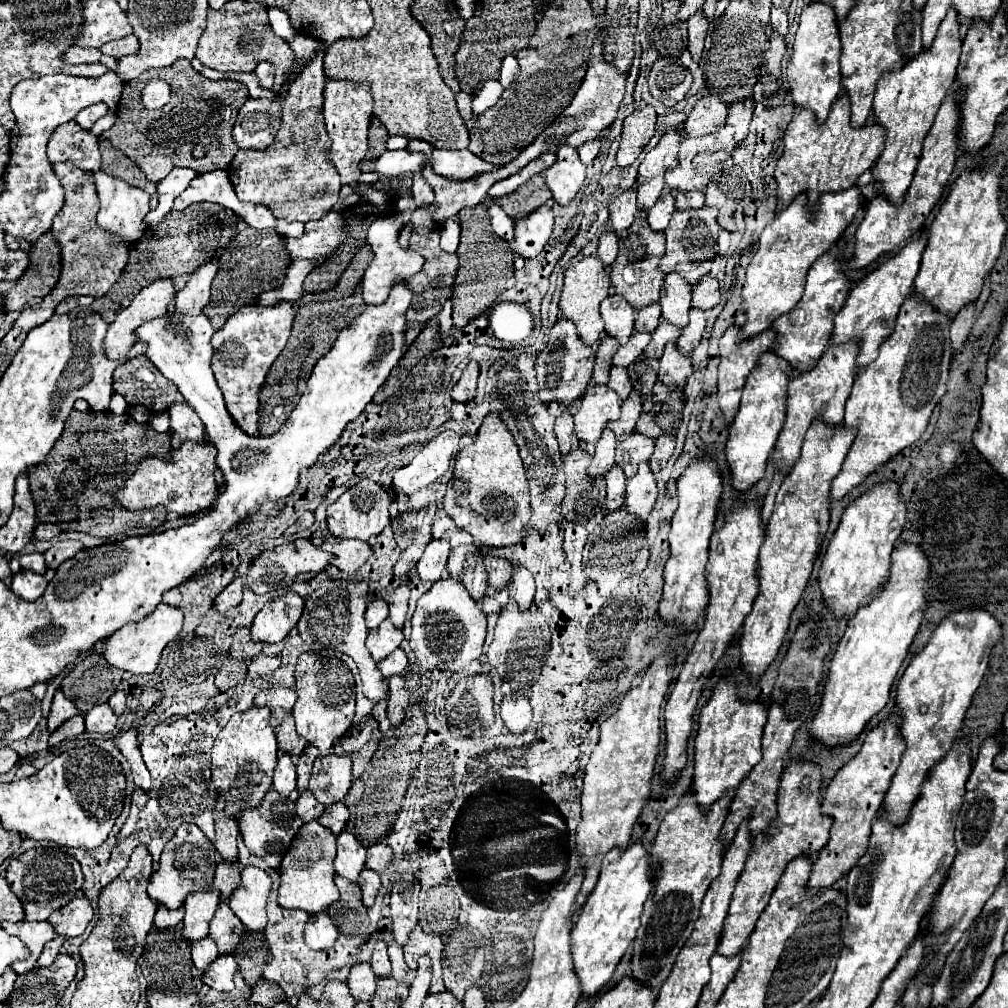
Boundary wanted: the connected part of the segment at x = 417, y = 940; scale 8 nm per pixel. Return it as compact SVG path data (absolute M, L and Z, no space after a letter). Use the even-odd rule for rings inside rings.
M414 927L414 931L410 933L410 939L406 941L404 945L404 959L406 959L406 965L410 969L418 969L418 959L422 955L428 955L432 959L432 981L436 983L438 981L438 987L434 987L432 983L432 991L442 991L444 989L444 983L442 983L442 949L444 949L444 943L438 935L432 935L432 933L424 933L422 927Z

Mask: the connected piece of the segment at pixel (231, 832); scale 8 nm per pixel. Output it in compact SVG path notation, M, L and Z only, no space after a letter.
M218 799L216 807L214 807L214 823L216 823L216 841L214 847L220 851L220 855L226 861L236 861L238 859L238 849L236 849L236 841L238 841L238 823L236 819L228 817L224 813L224 801Z

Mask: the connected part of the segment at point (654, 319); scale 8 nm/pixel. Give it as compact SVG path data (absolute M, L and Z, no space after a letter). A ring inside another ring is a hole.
M654 303L654 305L648 305L646 309L636 313L636 325L634 327L640 333L652 333L658 327L660 319L662 319L662 309L658 303Z

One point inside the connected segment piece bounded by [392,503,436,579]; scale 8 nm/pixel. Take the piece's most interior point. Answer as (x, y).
(411, 529)

